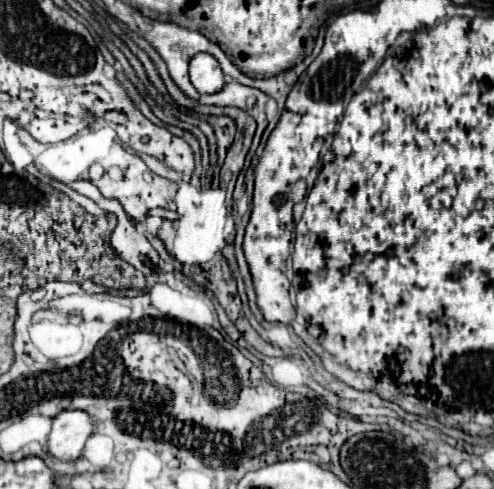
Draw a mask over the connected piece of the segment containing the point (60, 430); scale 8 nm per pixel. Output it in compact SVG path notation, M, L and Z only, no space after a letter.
M64 410L54 418L52 432L48 436L48 452L58 460L80 458L86 440L94 434L92 416L84 410Z

